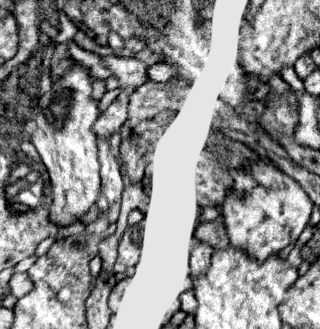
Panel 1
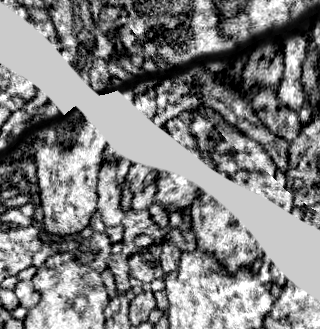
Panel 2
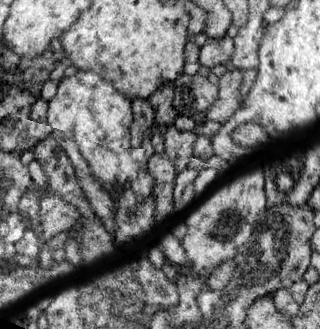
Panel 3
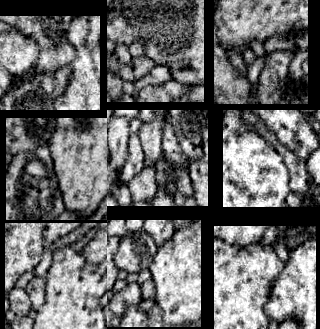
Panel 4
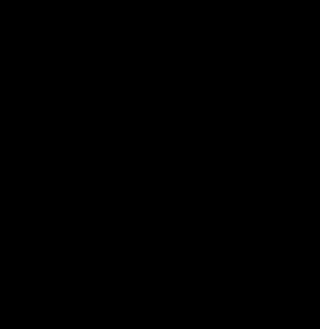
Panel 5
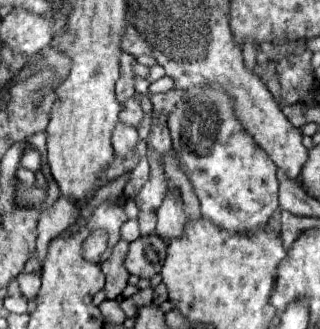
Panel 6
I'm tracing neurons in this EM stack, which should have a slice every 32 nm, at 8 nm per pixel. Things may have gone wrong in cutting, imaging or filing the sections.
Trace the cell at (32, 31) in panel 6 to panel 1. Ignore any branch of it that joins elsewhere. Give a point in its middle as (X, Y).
(0, 38)

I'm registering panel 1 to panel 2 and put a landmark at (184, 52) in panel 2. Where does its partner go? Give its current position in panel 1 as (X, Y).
(171, 48)

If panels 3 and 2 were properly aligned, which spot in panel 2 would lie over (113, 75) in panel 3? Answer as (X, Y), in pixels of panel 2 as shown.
(219, 264)

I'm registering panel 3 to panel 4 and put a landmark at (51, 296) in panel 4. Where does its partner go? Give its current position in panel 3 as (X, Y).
(312, 108)

